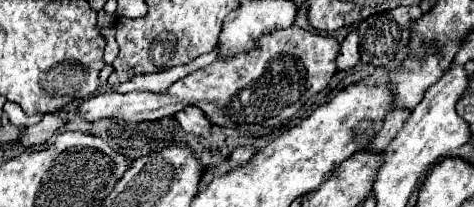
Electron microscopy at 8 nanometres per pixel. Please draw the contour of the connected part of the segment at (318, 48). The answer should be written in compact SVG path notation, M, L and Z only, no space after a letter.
M292 25L266 33L248 53L240 53L232 59L216 59L208 67L172 83L164 93L132 91L126 95L94 95L80 105L78 115L86 121L122 119L126 123L144 123L174 117L178 111L192 105L198 107L214 125L230 129L238 127L258 137L264 129L278 129L286 125L308 99L326 89L336 73L338 49L340 45L334 37L312 35Z

